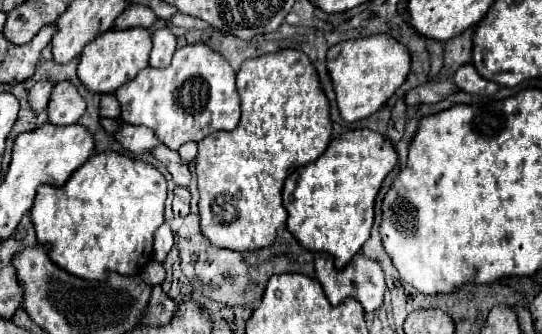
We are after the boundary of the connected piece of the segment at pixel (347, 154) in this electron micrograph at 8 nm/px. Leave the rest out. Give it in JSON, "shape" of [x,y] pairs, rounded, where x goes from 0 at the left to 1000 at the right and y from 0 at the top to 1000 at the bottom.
{"shape":[[[679,383],[627,401],[605,431],[594,467],[546,503],[528,533],[520,587],[531,629],[531,689],[561,743],[605,754],[620,772],[620,802],[635,802],[683,713],[694,587],[731,485],[734,461],[712,407]]]}

